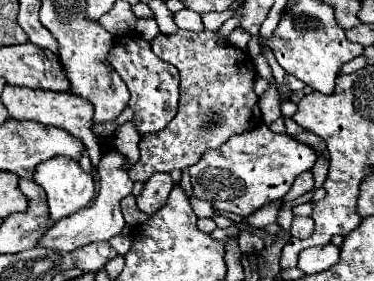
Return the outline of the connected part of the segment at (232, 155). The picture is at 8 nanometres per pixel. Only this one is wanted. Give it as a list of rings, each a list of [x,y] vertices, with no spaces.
[[[262,123],[254,131],[246,131],[242,135],[232,137],[220,149],[206,151],[206,155],[202,155],[202,159],[190,167],[190,177],[192,177],[194,195],[198,199],[210,201],[216,211],[226,211],[226,213],[236,213],[236,215],[248,217],[256,209],[260,209],[264,203],[274,201],[274,199],[282,199],[290,191],[294,179],[302,171],[312,169],[314,163],[316,163],[316,151],[314,149],[310,149],[308,145],[304,145],[302,141],[298,141],[286,133],[284,135],[274,133],[274,131],[270,131],[268,125]]]

